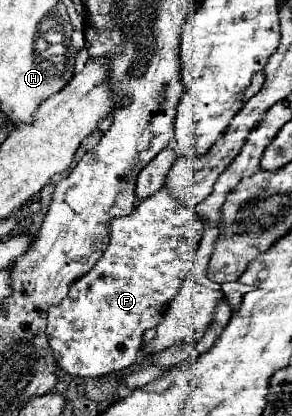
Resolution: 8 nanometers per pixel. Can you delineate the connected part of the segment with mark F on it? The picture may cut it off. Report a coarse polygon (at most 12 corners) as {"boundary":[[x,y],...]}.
{"boundary":[[163,185],[113,217],[47,311],[57,365],[101,377],[191,271],[201,217]]}

